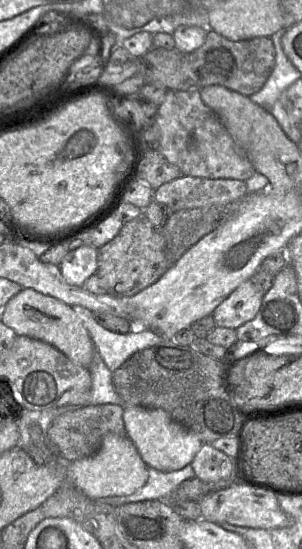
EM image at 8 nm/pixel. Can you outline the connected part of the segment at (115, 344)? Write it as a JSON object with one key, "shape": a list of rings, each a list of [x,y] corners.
{"shape":[[[72,305],[73,310],[80,318],[85,328],[88,330],[94,343],[96,353],[103,359],[107,368],[116,371],[129,357],[135,352],[142,350],[147,345],[158,344],[159,340],[163,341],[163,336],[152,329],[137,329],[133,324],[133,330],[128,333],[118,333],[102,327],[96,320],[95,315],[89,309],[80,305]]]}

